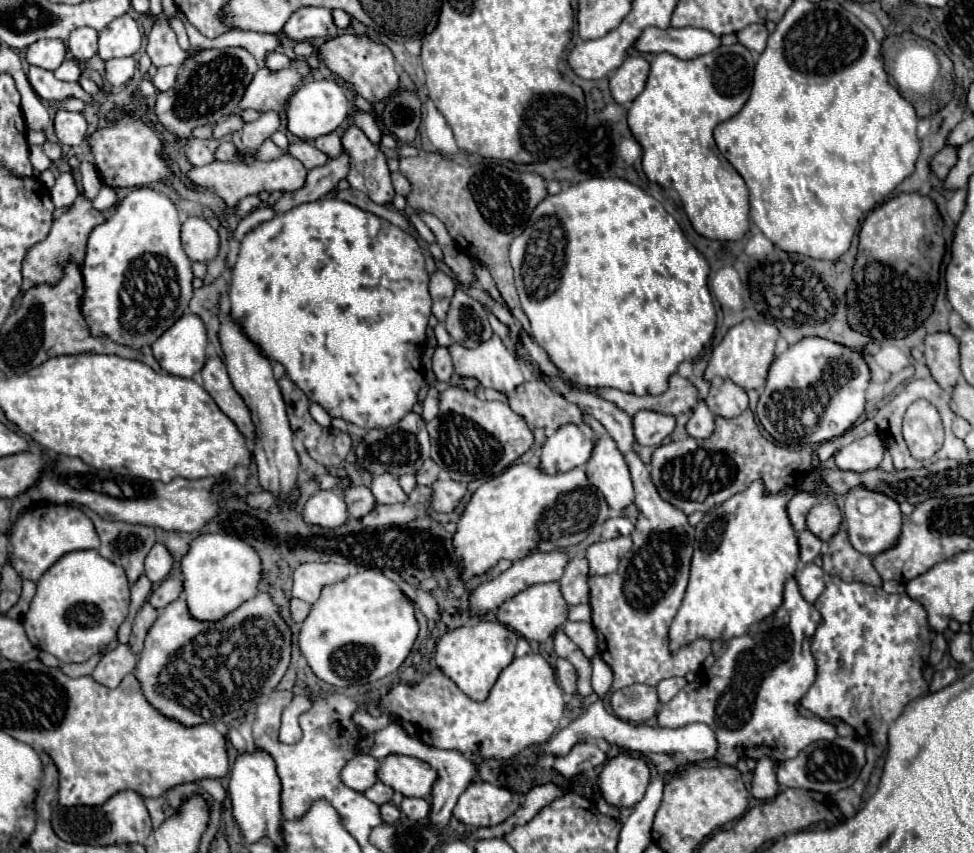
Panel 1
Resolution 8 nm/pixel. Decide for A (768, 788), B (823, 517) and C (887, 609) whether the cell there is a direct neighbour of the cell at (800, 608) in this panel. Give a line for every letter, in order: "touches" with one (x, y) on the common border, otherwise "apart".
A: touches (768, 758)
B: apart
C: touches (815, 671)

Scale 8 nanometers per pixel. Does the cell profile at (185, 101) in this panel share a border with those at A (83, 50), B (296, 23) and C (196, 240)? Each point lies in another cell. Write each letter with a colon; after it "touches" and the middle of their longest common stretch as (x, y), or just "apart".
A: apart
B: apart
C: apart

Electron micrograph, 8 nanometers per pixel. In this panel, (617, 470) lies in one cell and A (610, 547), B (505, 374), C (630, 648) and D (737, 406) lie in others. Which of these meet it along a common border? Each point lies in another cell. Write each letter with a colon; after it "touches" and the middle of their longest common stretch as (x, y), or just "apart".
A: apart
B: apart
C: touches (627, 465)
D: apart

